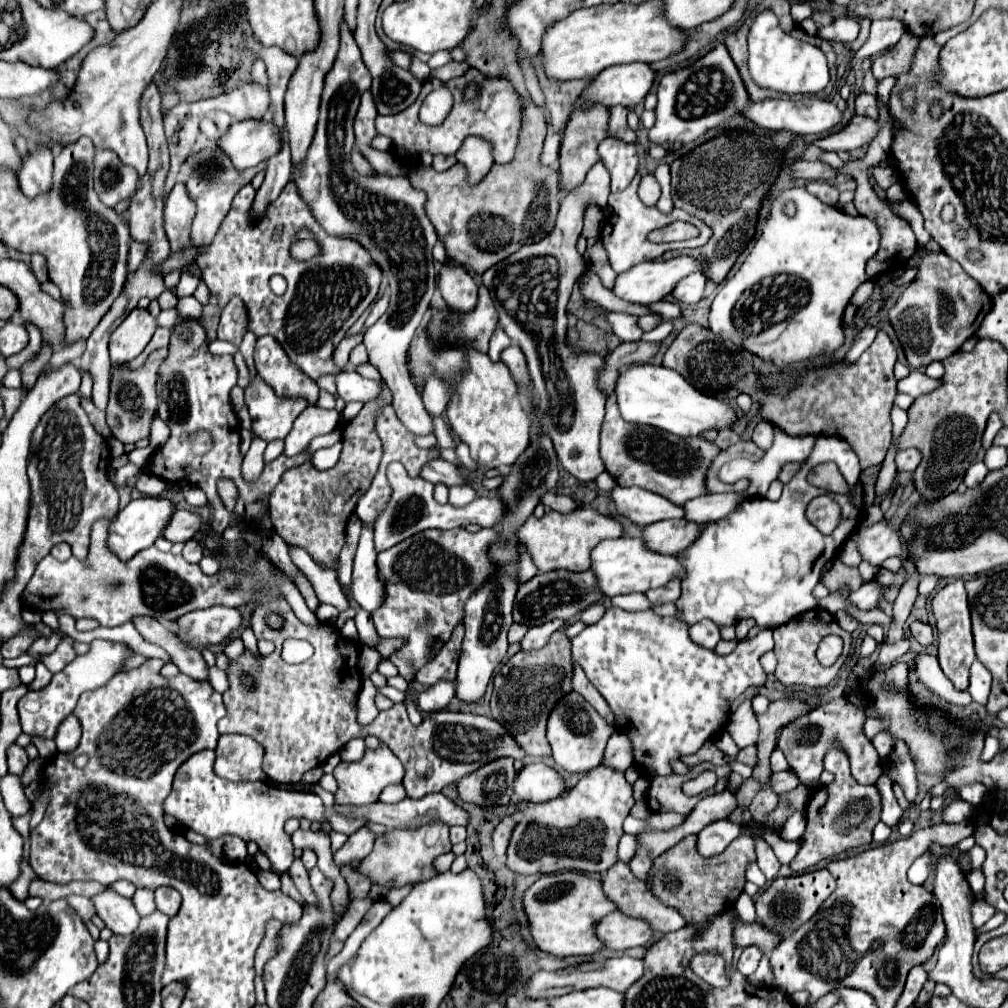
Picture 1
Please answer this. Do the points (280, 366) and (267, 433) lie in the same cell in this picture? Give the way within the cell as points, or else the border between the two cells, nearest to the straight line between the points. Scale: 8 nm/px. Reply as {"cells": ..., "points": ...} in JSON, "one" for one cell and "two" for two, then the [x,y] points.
{"cells":"two","points":[[257,374],[264,381],[267,381],[268,385],[272,386],[272,389],[274,389],[276,395],[282,397],[305,397],[309,401],[309,406]]}

